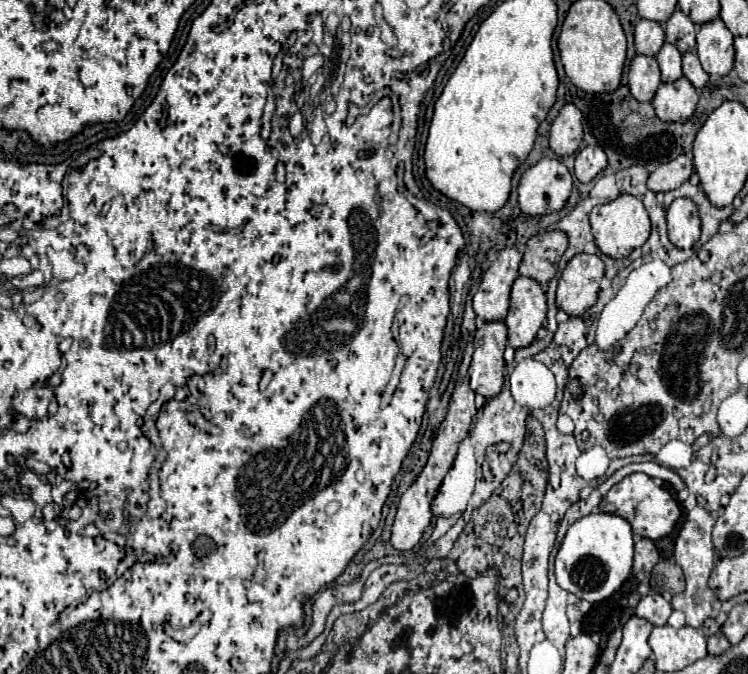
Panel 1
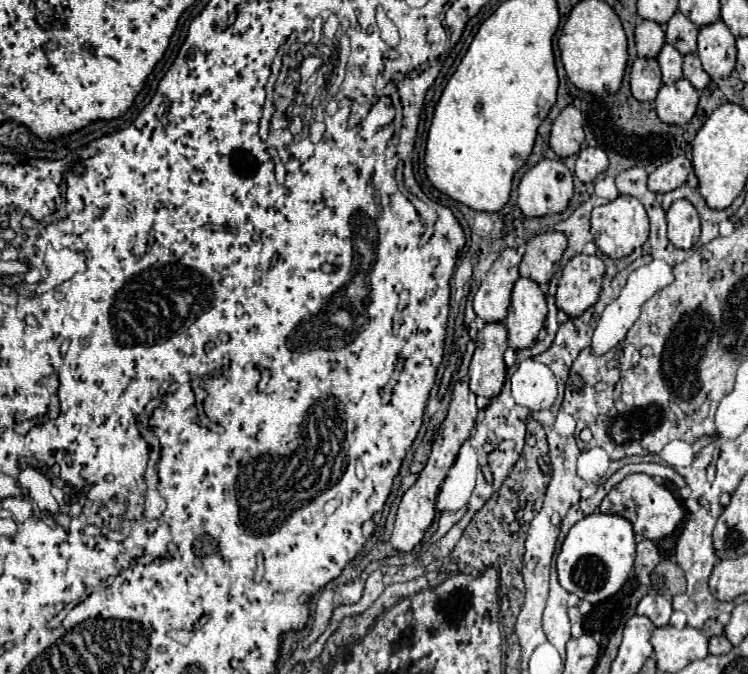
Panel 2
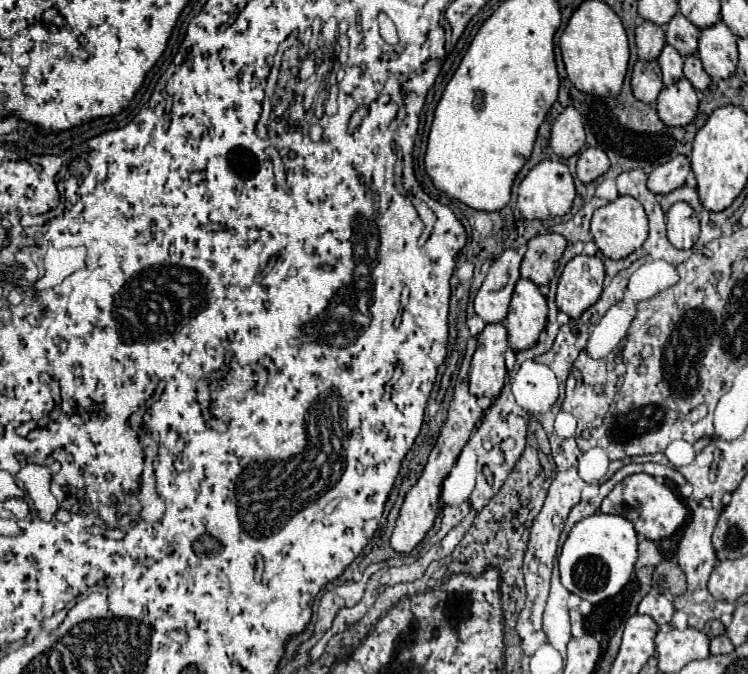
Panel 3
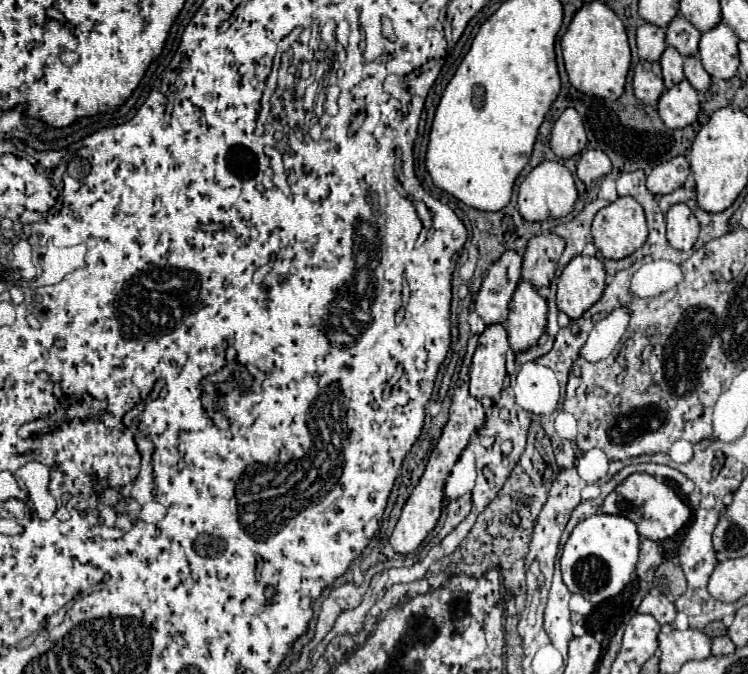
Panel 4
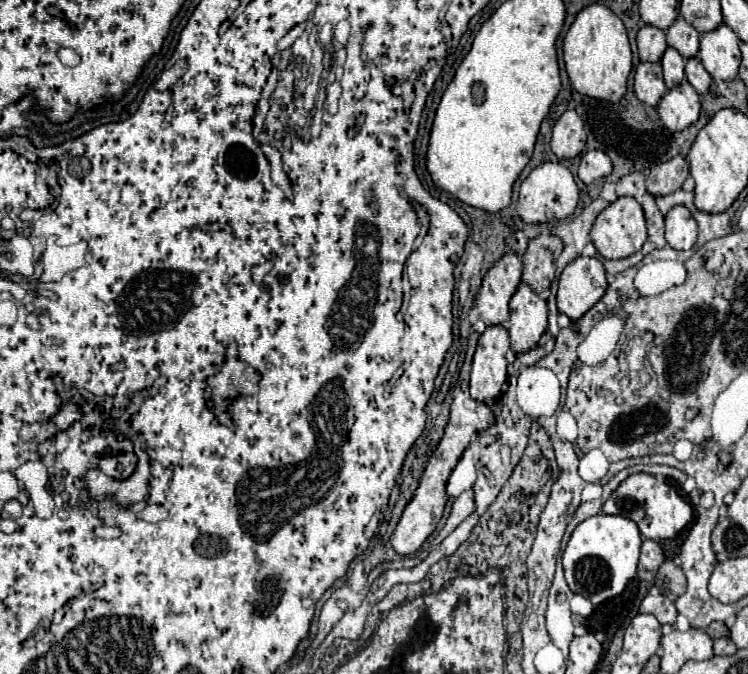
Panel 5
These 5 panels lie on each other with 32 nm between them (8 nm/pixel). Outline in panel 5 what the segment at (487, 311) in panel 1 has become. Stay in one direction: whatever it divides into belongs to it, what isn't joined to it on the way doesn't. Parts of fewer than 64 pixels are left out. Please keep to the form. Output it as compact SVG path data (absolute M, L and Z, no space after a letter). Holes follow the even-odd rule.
M514 252L504 254L484 276L476 296L476 308L486 326L504 324L510 316L508 302L516 292L522 276L522 258Z

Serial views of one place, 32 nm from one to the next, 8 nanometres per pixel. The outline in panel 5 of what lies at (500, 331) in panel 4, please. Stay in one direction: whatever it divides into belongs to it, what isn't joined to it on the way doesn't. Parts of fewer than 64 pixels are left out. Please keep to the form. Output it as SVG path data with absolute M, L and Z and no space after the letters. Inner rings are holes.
M488 326L478 340L474 364L470 372L470 394L482 402L486 398L498 398L508 378L506 352L510 350L508 332L504 326Z

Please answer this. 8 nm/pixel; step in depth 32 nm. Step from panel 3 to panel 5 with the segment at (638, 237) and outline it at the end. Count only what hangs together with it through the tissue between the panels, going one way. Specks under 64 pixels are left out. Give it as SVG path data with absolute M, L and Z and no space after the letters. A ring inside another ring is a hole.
M630 196L618 198L604 208L592 226L596 250L610 260L620 260L638 252L646 242L646 236L644 212Z

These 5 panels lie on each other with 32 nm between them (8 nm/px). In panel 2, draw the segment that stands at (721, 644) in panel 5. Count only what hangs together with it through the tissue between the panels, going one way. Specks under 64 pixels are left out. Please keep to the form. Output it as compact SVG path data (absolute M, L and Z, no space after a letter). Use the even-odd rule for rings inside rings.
M724 634L710 638L710 646L708 646L710 654L726 654L730 648L732 648L732 644L728 642L728 638Z

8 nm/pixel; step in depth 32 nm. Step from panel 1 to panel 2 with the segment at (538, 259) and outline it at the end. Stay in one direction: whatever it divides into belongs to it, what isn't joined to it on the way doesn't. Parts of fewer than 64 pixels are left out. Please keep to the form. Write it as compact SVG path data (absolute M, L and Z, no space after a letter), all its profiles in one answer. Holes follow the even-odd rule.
M544 232L528 240L520 264L520 276L538 284L548 284L558 270L558 262L568 246L562 232Z

